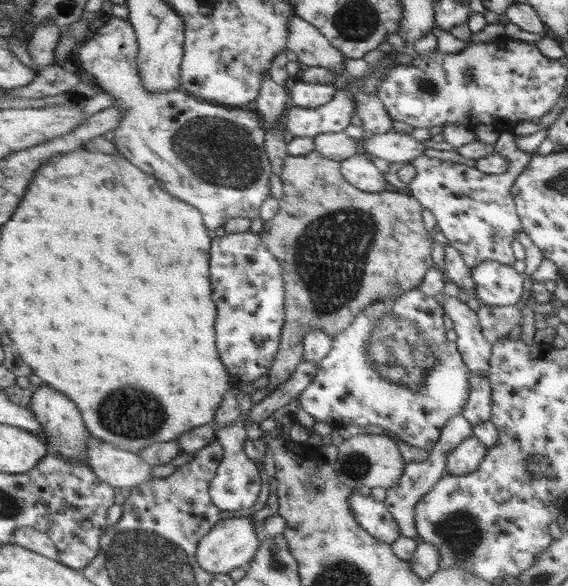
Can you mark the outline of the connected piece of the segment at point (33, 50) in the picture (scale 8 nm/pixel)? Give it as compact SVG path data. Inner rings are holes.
M44 26L40 30L36 30L34 40L26 46L28 54L32 58L32 70L38 76L42 70L54 66L54 52L56 52L56 44L60 42L60 28L56 26ZM42 68L42 70L40 70Z

